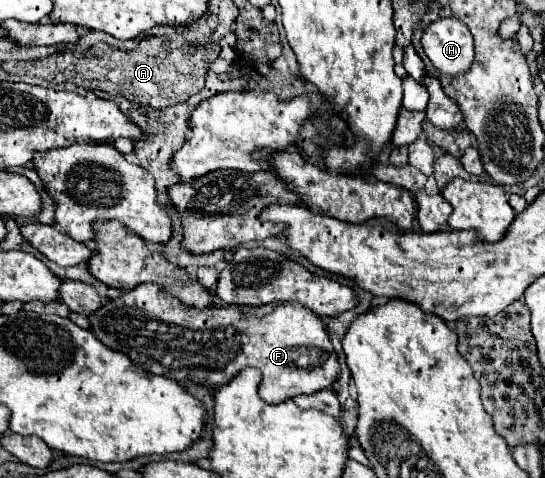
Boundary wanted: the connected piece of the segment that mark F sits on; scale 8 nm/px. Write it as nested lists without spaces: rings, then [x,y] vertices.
[[[142,283],[136,289],[122,293],[118,299],[102,305],[90,315],[92,333],[106,347],[128,355],[136,365],[152,375],[162,375],[178,383],[200,383],[206,387],[220,387],[230,383],[244,367],[258,367],[264,375],[260,385],[260,397],[268,403],[282,403],[302,393],[318,393],[330,389],[340,377],[340,365],[336,365],[336,351],[332,347],[326,325],[316,313],[300,303],[280,303],[262,307],[212,307],[212,309],[188,309],[176,297],[154,283]]]

